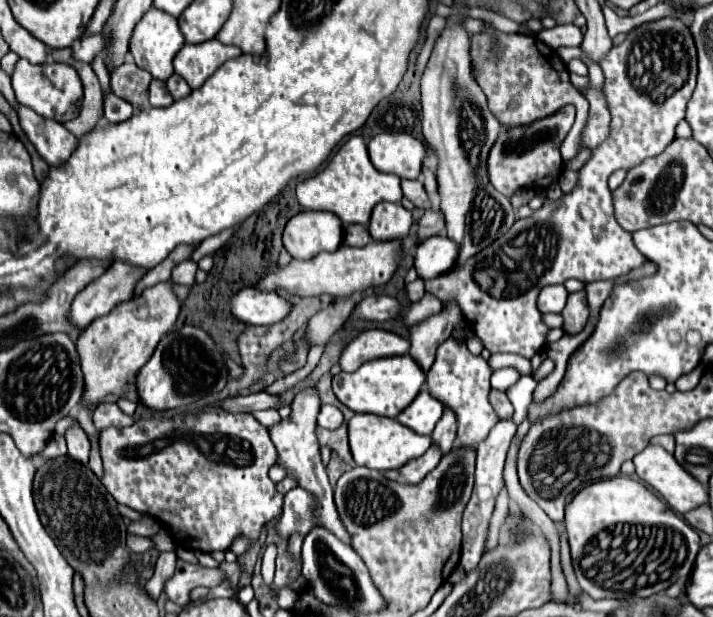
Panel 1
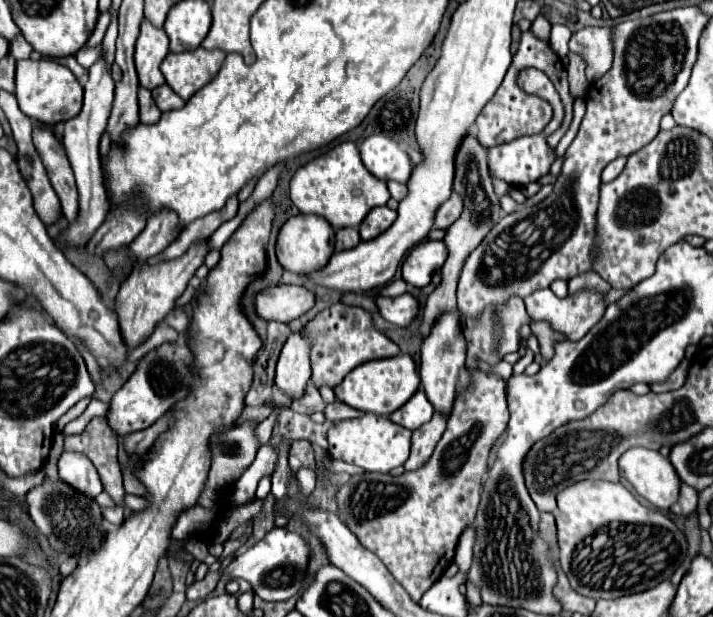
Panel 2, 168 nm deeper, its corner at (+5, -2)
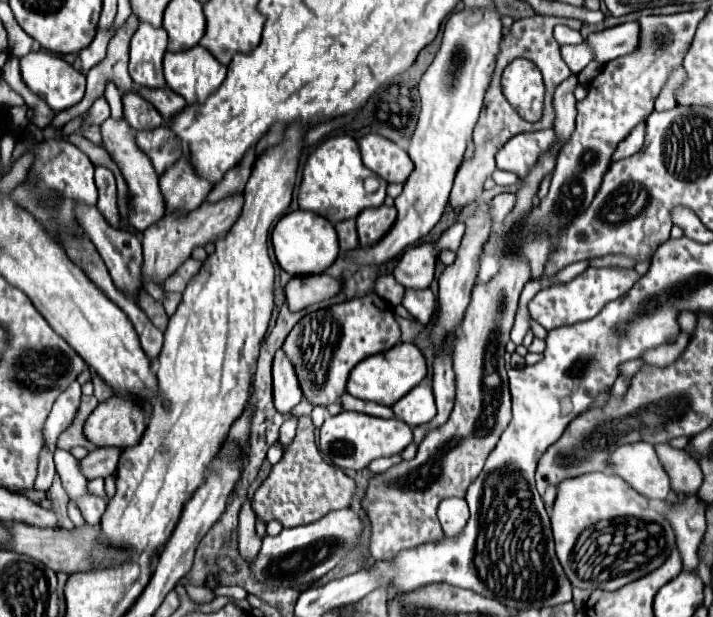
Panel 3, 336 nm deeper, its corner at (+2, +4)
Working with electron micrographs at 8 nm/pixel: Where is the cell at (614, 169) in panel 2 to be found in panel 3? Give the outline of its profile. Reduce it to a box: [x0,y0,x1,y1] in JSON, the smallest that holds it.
[614,122,646,162]

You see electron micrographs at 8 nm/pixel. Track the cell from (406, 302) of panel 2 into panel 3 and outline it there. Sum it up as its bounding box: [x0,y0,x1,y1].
[402,290,436,324]

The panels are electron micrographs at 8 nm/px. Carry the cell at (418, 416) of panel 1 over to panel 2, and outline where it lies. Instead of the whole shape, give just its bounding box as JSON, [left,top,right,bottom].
[389,388,433,430]

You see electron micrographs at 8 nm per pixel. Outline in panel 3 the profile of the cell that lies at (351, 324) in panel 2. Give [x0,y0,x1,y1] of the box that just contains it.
[282,294,400,408]

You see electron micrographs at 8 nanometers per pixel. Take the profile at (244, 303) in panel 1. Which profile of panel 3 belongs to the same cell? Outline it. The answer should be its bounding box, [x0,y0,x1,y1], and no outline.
[286,274,342,312]

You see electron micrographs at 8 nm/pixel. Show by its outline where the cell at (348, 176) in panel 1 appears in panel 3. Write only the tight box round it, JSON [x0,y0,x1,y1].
[298,136,386,224]

